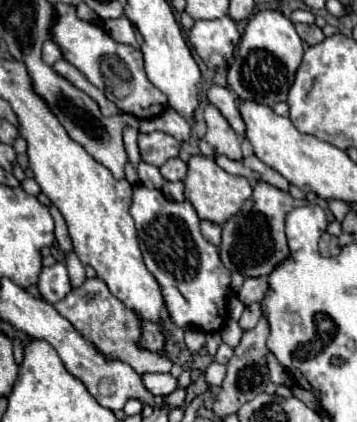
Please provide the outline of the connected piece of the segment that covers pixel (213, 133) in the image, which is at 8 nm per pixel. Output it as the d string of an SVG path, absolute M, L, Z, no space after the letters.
M208 104L204 110L204 120L208 124L208 132L200 140L200 152L208 158L214 158L214 154L224 154L230 160L242 160L240 138L218 112L218 108Z

